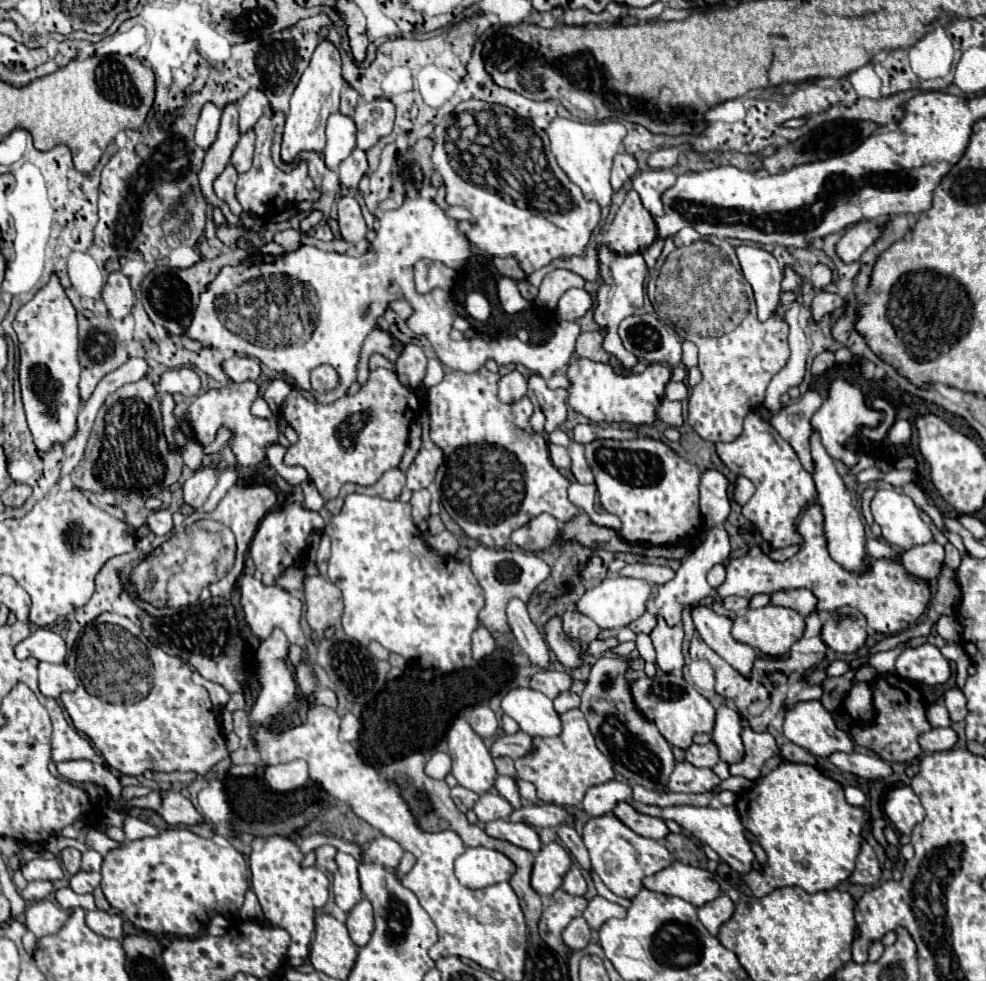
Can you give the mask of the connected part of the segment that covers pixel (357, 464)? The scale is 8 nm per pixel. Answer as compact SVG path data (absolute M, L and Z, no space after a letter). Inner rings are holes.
M386 368L370 372L370 380L358 394L344 396L330 406L310 402L302 392L292 390L286 398L284 418L296 430L298 442L288 448L284 464L306 468L324 500L336 498L346 482L370 486L378 482L386 470L398 468L406 450L408 428L416 412L418 402L414 394Z

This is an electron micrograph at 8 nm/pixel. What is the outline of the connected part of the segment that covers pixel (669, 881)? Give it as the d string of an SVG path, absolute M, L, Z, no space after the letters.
M674 862L670 868L650 878L644 878L644 886L660 894L678 896L694 904L696 908L706 902L712 902L720 894L720 886L708 870L686 866L680 862Z

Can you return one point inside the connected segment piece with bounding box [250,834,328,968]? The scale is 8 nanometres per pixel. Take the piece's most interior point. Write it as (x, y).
(291, 896)

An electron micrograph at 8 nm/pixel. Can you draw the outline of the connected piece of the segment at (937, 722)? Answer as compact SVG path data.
M930 704L928 706L928 720L936 728L940 728L940 726L944 728L944 726L950 726L952 724L950 722L950 716L948 716L948 710L946 710L944 704Z

